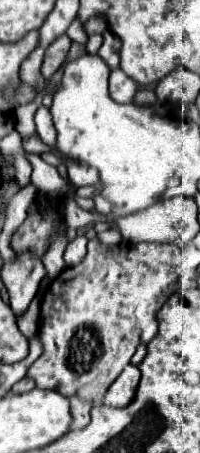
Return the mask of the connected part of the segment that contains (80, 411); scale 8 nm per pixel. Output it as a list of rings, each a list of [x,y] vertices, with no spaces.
[[[74,394],[70,398],[70,404],[72,404],[72,416],[74,416],[74,424],[72,428],[84,428],[88,422],[90,422],[90,410],[92,410],[92,402],[90,400],[84,400],[80,398],[78,394]]]

